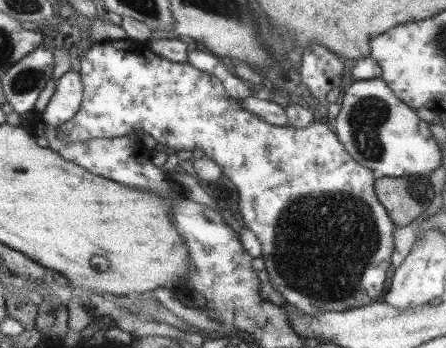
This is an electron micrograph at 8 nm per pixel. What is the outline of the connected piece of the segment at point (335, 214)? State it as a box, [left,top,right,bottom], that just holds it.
[55,40,394,315]

